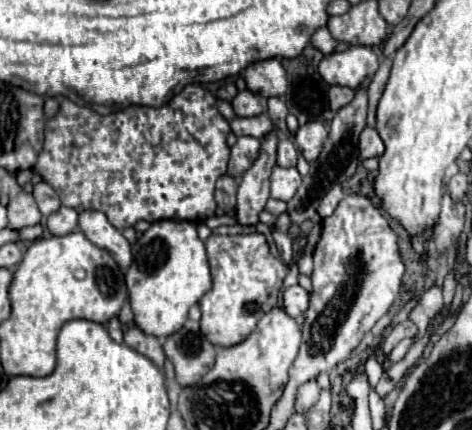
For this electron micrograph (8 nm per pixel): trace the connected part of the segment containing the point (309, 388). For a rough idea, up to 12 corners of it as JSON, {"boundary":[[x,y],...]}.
{"boundary":[[315,380],[305,382],[297,392],[295,410],[305,414],[319,400]]}

